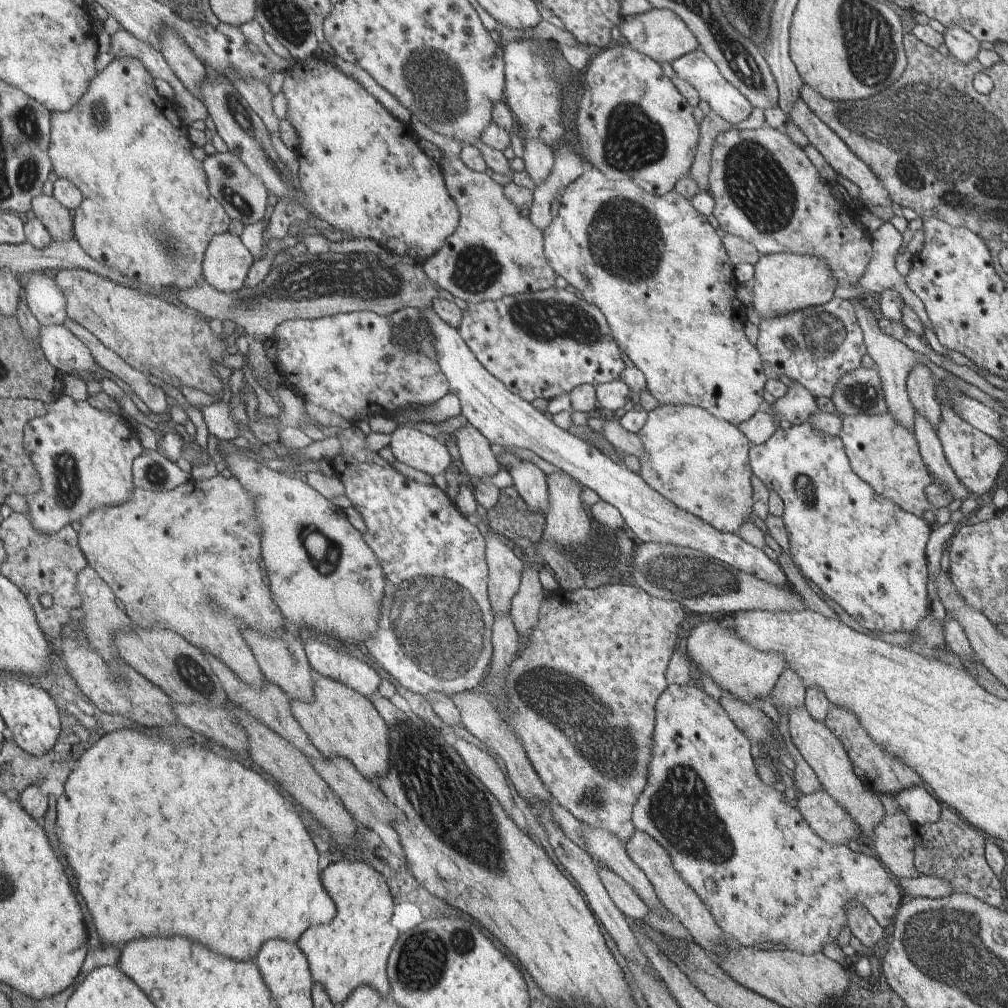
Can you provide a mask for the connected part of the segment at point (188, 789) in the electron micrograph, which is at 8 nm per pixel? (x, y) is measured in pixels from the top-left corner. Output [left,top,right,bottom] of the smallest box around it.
[56,728,337,962]

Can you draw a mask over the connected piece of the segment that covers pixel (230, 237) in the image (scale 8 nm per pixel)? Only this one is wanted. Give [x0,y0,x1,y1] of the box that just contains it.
[204,233,254,291]

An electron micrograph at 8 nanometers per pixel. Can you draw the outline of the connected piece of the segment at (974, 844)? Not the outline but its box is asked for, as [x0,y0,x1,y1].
[914,808,1004,907]

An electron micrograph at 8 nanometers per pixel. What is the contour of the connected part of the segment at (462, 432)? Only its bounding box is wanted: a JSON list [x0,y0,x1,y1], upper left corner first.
[455,424,502,477]

